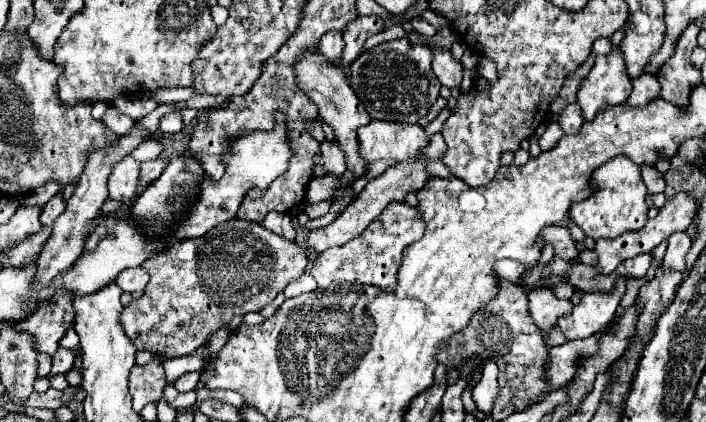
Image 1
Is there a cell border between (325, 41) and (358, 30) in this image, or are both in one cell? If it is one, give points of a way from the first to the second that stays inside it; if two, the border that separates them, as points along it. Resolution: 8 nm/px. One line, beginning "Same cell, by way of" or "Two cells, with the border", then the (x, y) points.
Two cells, with the border (340, 62), (342, 52), (345, 48), (343, 33)

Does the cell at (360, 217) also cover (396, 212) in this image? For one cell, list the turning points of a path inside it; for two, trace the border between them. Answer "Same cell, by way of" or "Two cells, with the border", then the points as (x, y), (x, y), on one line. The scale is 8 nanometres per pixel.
Two cells, with the border (319, 253), (324, 253), (331, 247), (343, 246), (350, 240), (356, 239), (382, 213), (384, 208), (387, 208), (392, 202), (404, 201)

